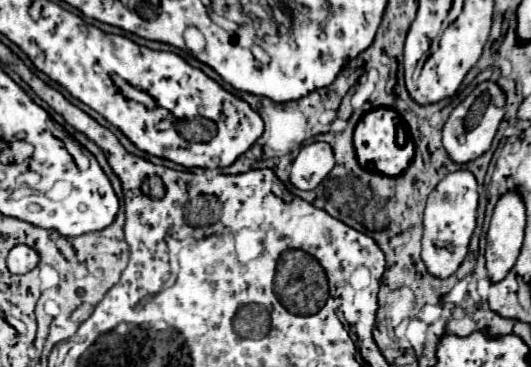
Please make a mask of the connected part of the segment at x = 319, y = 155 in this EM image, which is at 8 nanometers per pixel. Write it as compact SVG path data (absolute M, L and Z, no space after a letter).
M313 142L299 150L291 164L291 184L299 190L313 190L335 166L331 146L327 142Z

